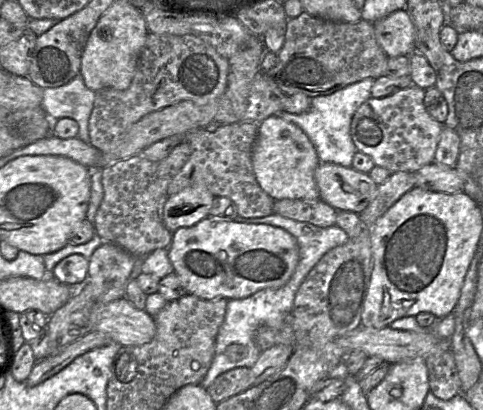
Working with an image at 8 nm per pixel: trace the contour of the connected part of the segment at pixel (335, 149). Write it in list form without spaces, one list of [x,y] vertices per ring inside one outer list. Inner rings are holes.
[[[365,78],[349,84],[332,94],[311,97],[308,111],[292,114],[279,111],[274,114],[300,127],[314,145],[320,162],[330,162],[345,167],[351,167],[353,157],[358,151],[351,137],[351,121],[356,110],[371,97],[371,88],[375,79]]]

